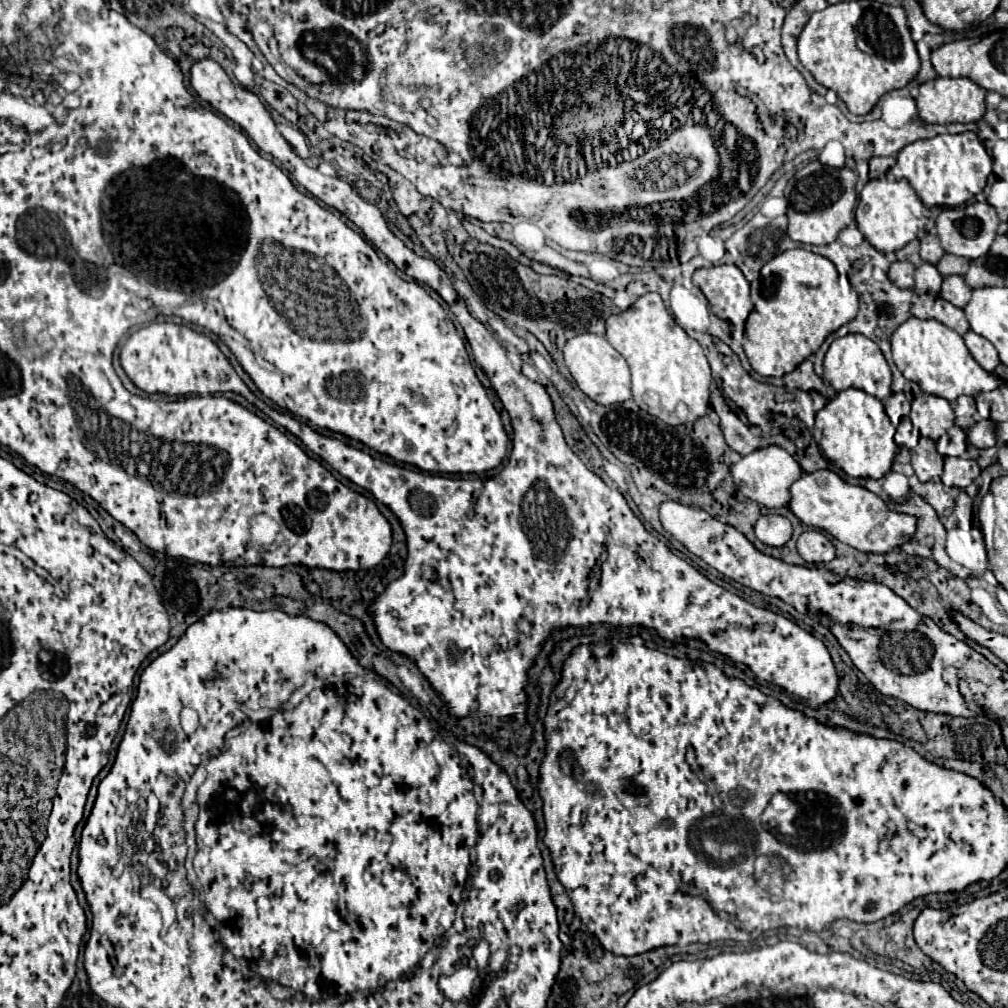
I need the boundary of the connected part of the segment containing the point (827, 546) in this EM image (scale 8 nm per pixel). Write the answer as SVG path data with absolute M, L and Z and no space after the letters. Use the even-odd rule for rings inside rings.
M805 531L797 541L797 549L807 563L827 563L835 557L833 543L819 531Z

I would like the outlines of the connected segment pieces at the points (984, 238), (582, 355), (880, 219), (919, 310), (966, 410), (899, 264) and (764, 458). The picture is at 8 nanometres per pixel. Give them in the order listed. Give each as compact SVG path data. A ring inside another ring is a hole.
M967 203L961 207L953 207L953 209L945 209L937 221L937 235L941 241L941 247L945 249L945 253L951 255L959 255L959 257L967 257L967 259L977 259L987 255L987 251L991 249L991 243L997 237L997 213L993 209L993 205L989 203Z
M581 333L565 343L565 365L573 375L577 387L599 405L615 405L631 399L631 371L625 359L609 345L609 341L595 333Z
M871 179L859 197L859 205L855 211L859 231L865 235L865 239L883 253L897 251L905 247L909 241L917 239L919 231L923 229L923 219L913 213L913 209L925 209L921 199L915 195L913 187L907 183L907 179L901 181L889 181L889 179Z
M927 293L919 295L915 305L911 307L911 313L919 319L935 319L935 321L951 327L959 335L965 335L969 331L969 323L965 319L963 309L947 303L939 295L927 295Z
M959 397L955 403L953 403L953 411L955 411L955 425L963 427L965 431L971 429L975 423L977 423L977 407L975 407L975 399L973 397Z
M895 261L887 275L897 287L911 289L913 287L913 277L915 277L915 267L911 263L907 263L907 261Z
M769 445L769 447L761 447L759 451L753 451L749 455L743 455L739 461L735 461L731 465L731 475L733 475L735 485L747 499L757 501L759 505L763 505L767 509L777 509L777 507L785 507L789 503L789 499L791 499L789 487L793 481L797 481L803 475L803 469L785 449Z

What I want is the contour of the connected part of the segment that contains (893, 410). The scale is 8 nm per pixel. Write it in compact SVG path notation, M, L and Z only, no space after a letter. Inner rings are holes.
M893 393L893 395L887 399L887 403L885 403L885 411L887 411L891 423L893 423L893 425L899 425L899 421L901 421L905 415L909 415L909 401L905 399L903 393Z

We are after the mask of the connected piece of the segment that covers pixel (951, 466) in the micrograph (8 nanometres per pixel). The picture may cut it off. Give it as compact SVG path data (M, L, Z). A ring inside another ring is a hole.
M945 457L945 473L941 481L949 487L967 487L977 479L981 473L977 461L963 459L963 457Z

